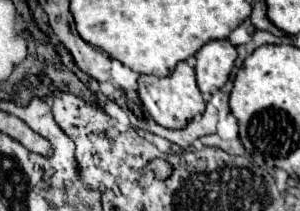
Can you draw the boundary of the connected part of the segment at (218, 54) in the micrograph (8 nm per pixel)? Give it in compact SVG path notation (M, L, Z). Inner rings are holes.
M212 40L198 50L196 60L198 88L208 98L228 80L236 60L236 48L228 40Z

